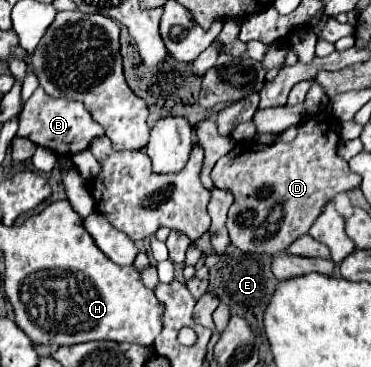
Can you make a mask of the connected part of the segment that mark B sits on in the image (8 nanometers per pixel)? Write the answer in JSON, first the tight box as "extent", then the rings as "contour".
{"extent":[18,87,104,157],"contour":[[[38,87],[32,93],[30,103],[26,103],[20,113],[18,135],[30,139],[34,145],[48,147],[54,153],[60,153],[62,157],[70,157],[72,153],[86,149],[94,137],[104,135],[104,129],[90,117],[90,113],[86,111],[86,107],[82,103],[46,97],[44,89]]]}

